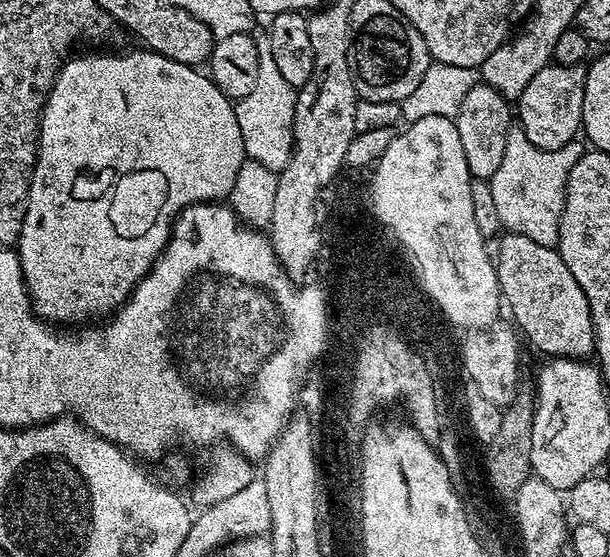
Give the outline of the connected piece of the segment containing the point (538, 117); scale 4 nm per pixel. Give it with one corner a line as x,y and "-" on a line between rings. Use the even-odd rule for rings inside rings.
553,62
539,70
517,97
515,112
518,125
538,149
557,150
578,137
576,134
580,133
583,124
586,77
587,70
583,64

